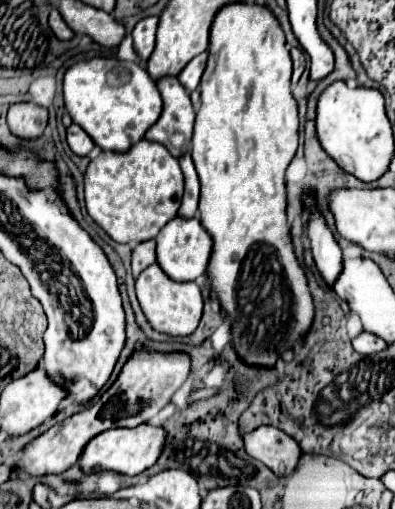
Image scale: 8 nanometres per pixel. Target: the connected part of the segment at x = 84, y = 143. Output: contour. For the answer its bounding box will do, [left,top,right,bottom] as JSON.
[67,124,95,156]

